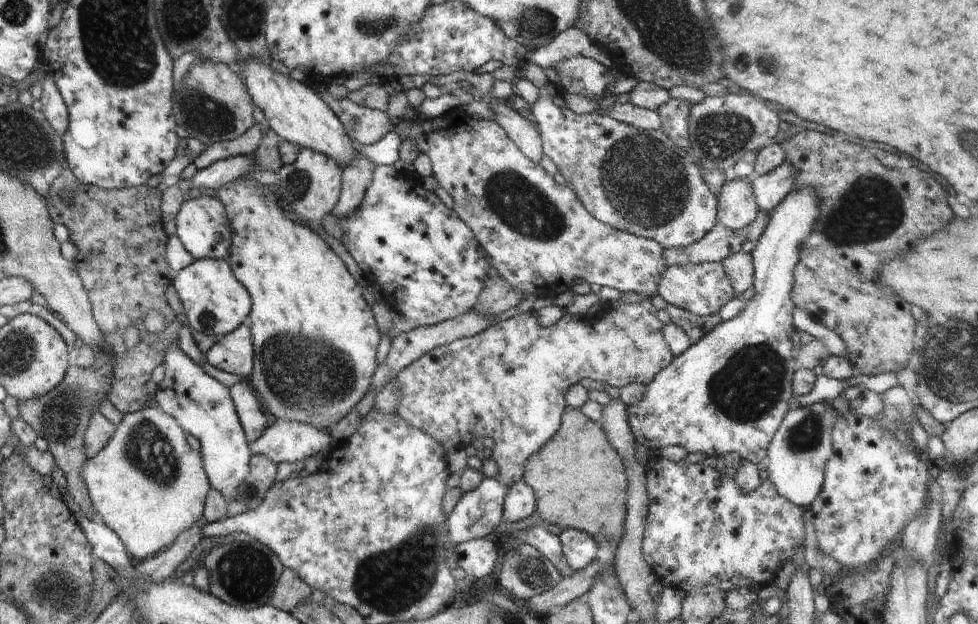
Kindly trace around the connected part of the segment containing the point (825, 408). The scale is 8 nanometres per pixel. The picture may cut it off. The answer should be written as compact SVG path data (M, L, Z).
M821 400L811 405L789 410L767 448L768 468L765 477L773 484L778 494L800 508L810 508L822 490L825 464L833 456L831 443L837 411L832 402Z

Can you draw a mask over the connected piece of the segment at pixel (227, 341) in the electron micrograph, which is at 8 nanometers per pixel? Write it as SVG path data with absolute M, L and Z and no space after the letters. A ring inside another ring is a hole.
M242 323L235 328L236 332L232 331L232 336L224 335L206 351L206 360L214 368L248 378L254 367L254 341L249 326Z

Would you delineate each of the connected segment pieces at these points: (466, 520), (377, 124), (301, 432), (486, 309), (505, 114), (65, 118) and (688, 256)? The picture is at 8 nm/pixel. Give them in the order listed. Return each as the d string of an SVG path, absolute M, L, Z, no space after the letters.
M494 477L484 478L474 490L465 492L448 514L447 527L451 542L457 545L470 539L491 537L497 539L495 528L503 521L503 504L507 490L511 486L502 484Z
M318 90L320 96L344 125L347 135L360 144L374 144L388 134L393 126L391 118L382 111L360 106L348 97L336 99L328 91Z
M272 420L271 425L259 436L258 440L250 444L252 454L260 453L267 456L277 465L280 462L298 462L304 461L306 456L318 454L318 452L330 452L333 448L333 436L330 431L323 432L318 427L304 424L298 421Z
M487 276L484 290L480 293L474 308L483 317L499 315L504 310L510 310L517 306L522 295L517 293L504 279L500 278L492 282Z
M504 102L490 103L494 120L507 132L512 142L530 159L538 163L543 154L543 142L536 124L528 116L521 115Z
M50 74L43 80L41 102L44 105L44 114L52 124L52 128L62 134L69 125L69 114L66 103Z
M760 209L751 225L737 231L731 231L717 223L707 235L686 248L664 249L663 255L667 266L708 261L720 263L734 253L752 253L767 227L768 218L770 212Z

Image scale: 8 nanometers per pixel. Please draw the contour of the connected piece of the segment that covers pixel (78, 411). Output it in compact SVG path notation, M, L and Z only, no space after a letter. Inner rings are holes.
M72 365L65 378L54 390L39 399L18 399L19 417L36 431L38 437L46 439L49 444L48 451L52 453L55 463L65 474L67 491L70 496L73 496L82 512L92 520L99 518L82 476L82 467L88 459L86 430L90 426L91 416L98 412L99 406L111 391L114 380L112 374L104 374L94 366L80 368Z

